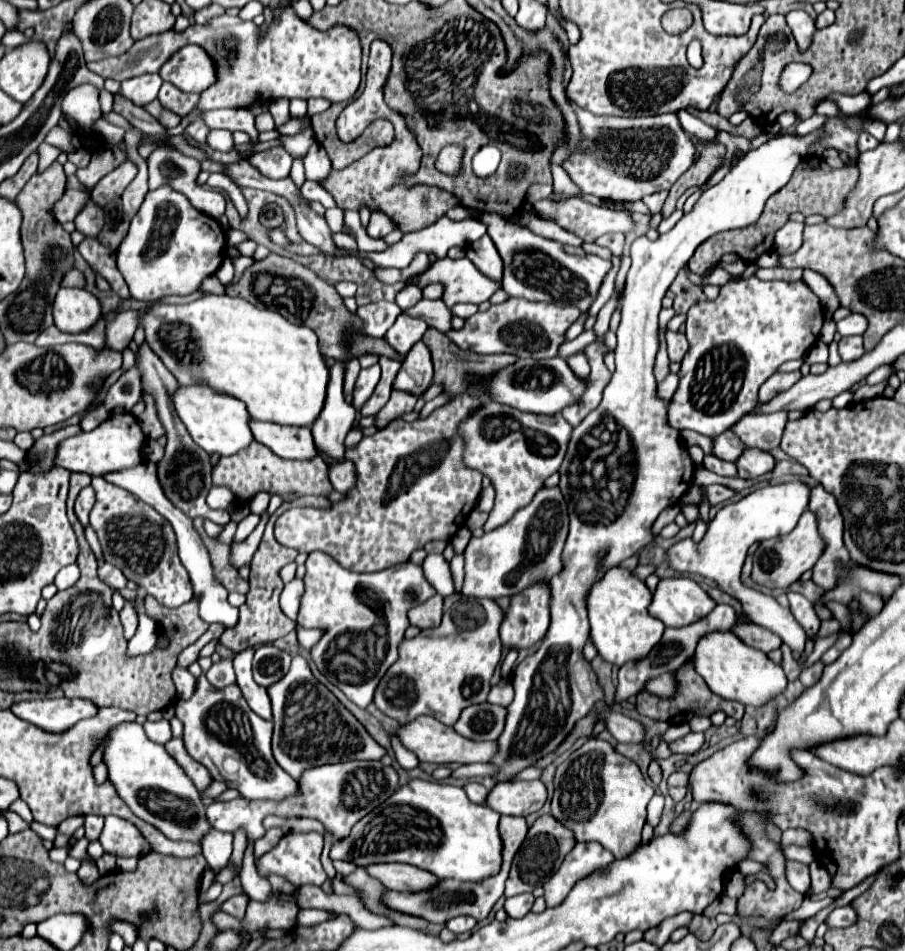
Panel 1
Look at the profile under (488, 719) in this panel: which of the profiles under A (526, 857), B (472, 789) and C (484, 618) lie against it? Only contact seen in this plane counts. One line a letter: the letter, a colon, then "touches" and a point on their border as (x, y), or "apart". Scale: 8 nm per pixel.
A: apart
B: apart
C: touches (468, 706)

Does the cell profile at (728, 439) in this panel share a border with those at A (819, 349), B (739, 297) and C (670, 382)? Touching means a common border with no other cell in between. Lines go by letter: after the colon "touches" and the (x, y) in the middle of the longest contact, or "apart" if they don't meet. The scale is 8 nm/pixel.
A: apart
B: touches (721, 433)
C: apart

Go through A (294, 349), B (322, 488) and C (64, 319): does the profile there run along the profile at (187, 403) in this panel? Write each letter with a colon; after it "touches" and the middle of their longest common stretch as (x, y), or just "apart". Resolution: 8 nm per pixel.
A: touches (222, 393)
B: touches (239, 451)
C: apart

